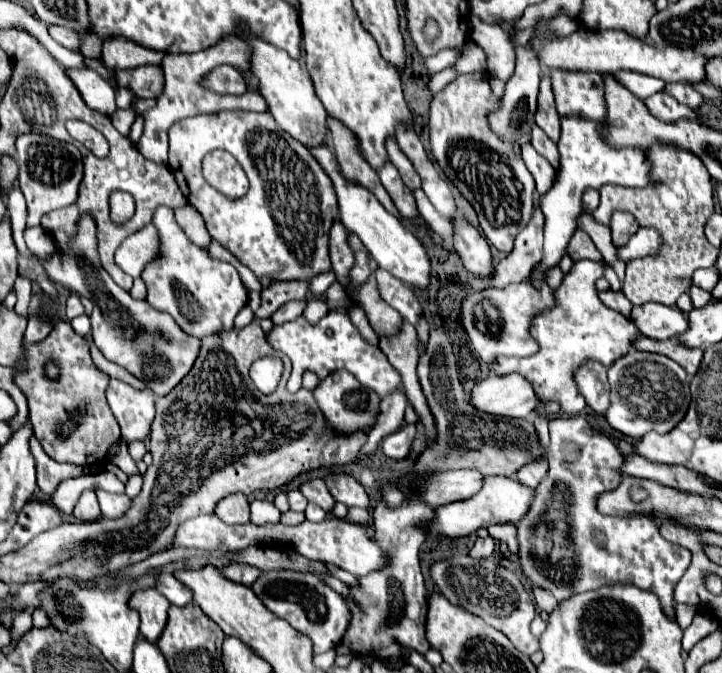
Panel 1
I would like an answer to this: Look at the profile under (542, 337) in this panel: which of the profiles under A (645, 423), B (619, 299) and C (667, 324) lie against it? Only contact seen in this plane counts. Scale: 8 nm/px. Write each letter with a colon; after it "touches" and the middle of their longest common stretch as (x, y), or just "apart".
A: touches (621, 357)
B: touches (610, 308)
C: touches (636, 325)

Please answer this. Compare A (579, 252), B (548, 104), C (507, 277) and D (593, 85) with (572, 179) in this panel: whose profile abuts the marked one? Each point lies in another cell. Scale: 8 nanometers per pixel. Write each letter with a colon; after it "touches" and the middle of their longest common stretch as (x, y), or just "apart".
A: touches (570, 239)
B: touches (560, 130)
C: touches (543, 239)
D: touches (583, 115)

